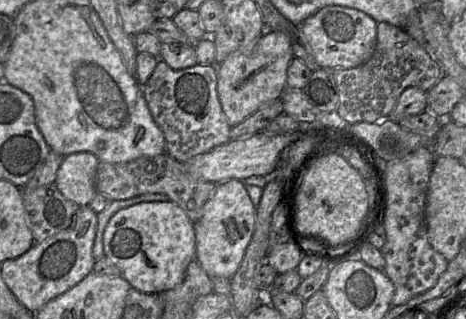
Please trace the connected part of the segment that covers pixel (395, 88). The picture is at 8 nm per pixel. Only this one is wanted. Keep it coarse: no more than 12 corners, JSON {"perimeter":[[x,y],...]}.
{"perimeter":[[377,23],[373,55],[334,69],[349,124],[390,115],[402,92],[443,76],[405,30]]}

